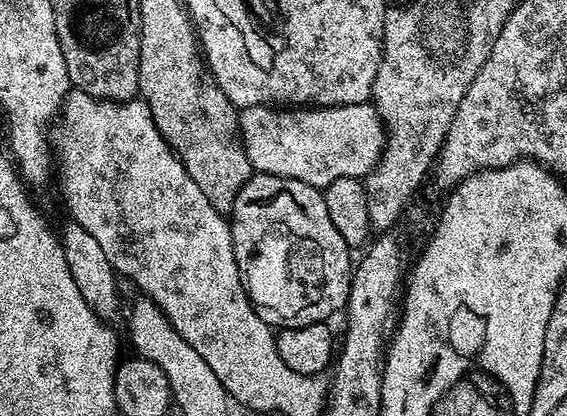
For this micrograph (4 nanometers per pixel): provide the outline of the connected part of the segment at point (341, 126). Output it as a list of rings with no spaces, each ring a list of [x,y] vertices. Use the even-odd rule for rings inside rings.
[[[364,102],[354,106],[324,108],[247,106],[239,114],[239,133],[254,171],[303,180],[318,188],[329,186],[340,178],[364,179],[365,175],[377,167],[381,153],[385,151],[385,123],[381,121],[374,106]]]

